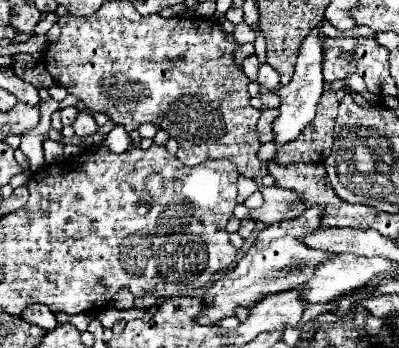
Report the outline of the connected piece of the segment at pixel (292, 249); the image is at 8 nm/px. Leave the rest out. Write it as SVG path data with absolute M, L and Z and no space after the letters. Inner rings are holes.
M312 206L302 216L298 216L296 220L272 224L272 226L260 230L256 242L252 244L248 254L242 256L236 270L224 274L220 280L216 280L210 286L210 290L204 296L206 304L202 306L202 312L196 318L196 322L198 324L216 324L226 316L234 316L234 310L238 306L252 308L262 296L302 286L304 280L308 280L312 276L312 270L318 266L318 262L324 260L326 256L330 256L322 250L306 248L302 244L302 234L318 230L320 216L322 216L322 208Z

